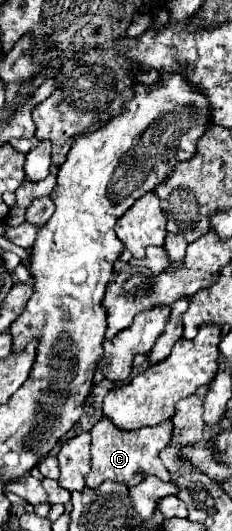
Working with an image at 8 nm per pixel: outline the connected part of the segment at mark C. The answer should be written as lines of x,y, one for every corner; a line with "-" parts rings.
102,418
92,428
92,450
90,450
92,468
86,476
86,486
98,488
104,480
114,480
122,484
140,484
144,476
150,476
150,474
158,476
162,482
170,482
170,474
158,458
158,454
162,452
162,448
170,444
170,440
172,440
172,430
168,420
156,426
126,432
126,430
114,428
114,424

